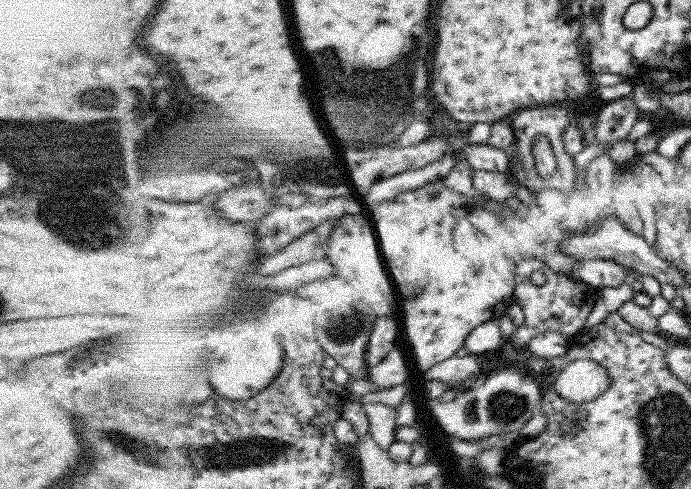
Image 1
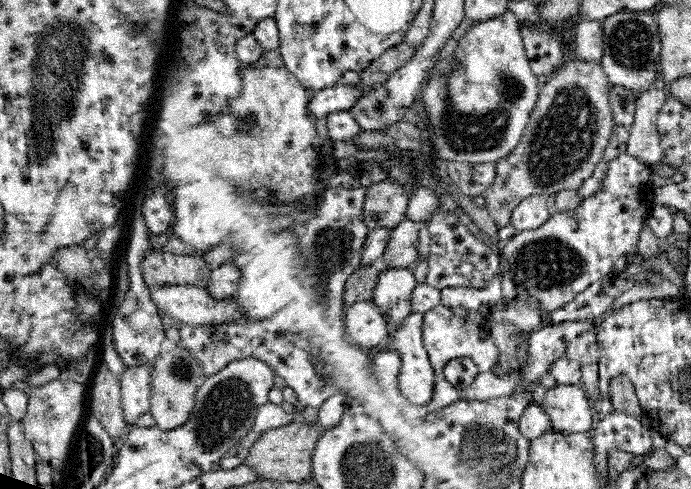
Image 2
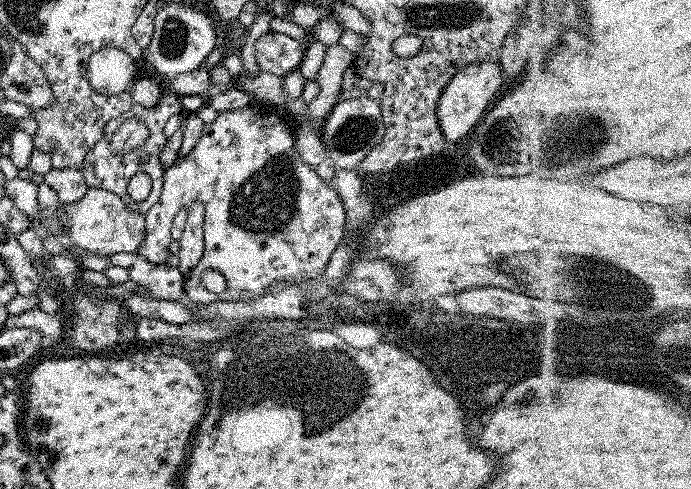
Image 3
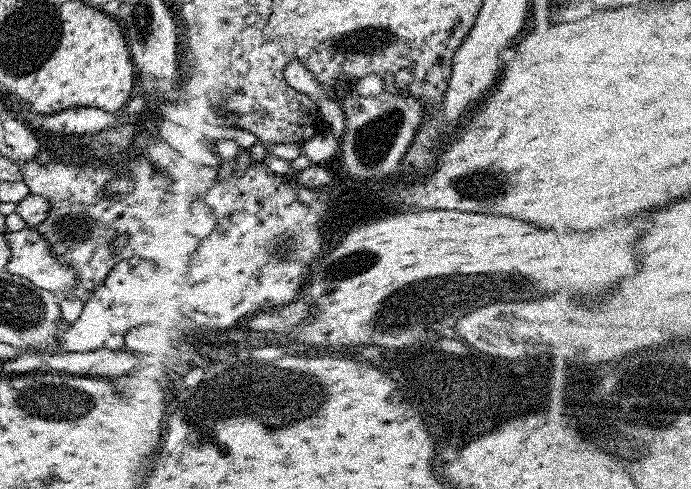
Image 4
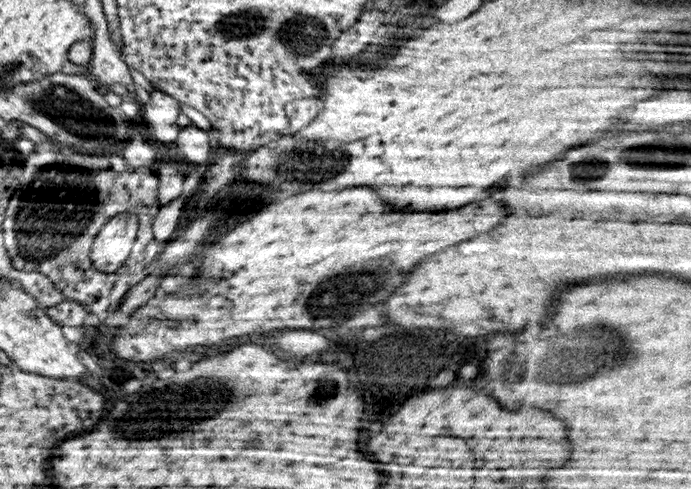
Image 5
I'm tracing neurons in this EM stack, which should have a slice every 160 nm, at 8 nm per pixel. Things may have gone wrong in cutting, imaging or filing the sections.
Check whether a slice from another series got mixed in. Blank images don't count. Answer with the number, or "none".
2

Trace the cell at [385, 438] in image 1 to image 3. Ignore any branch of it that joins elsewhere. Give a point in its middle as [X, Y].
[337, 61]

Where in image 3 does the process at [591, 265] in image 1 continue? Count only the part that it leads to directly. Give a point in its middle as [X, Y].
[70, 186]

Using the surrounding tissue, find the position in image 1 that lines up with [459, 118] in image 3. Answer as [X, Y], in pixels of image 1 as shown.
[247, 351]

